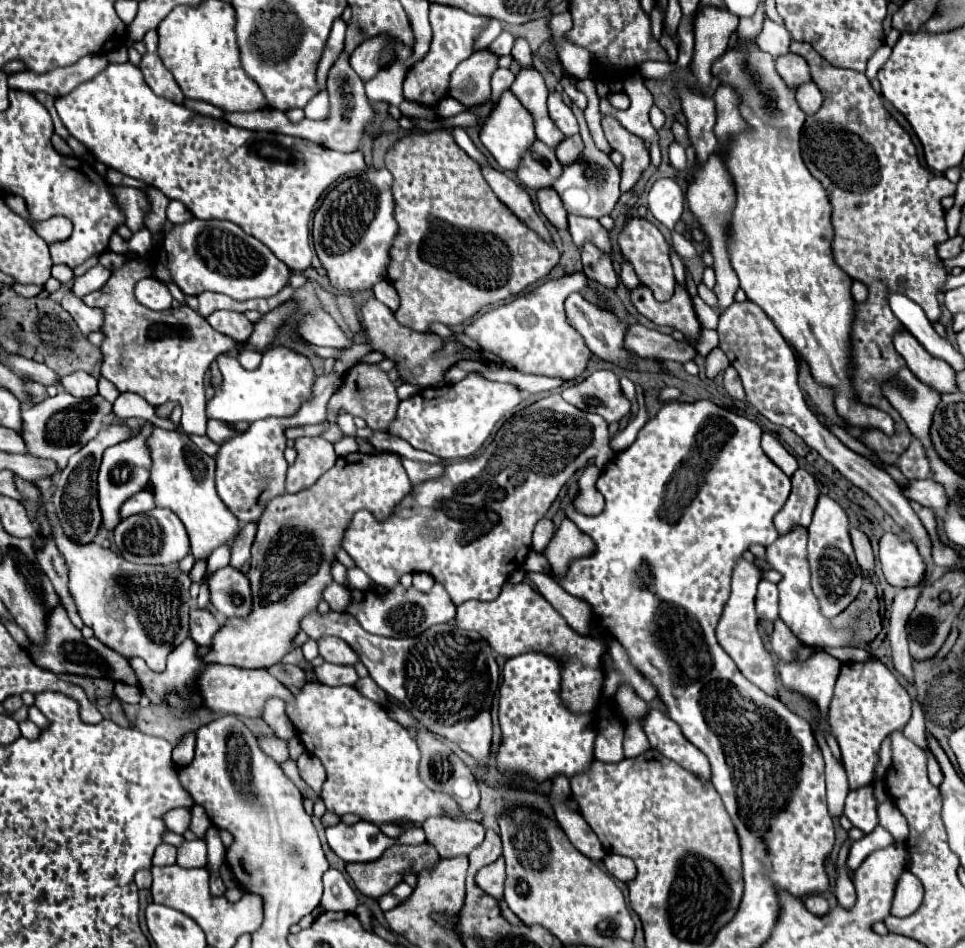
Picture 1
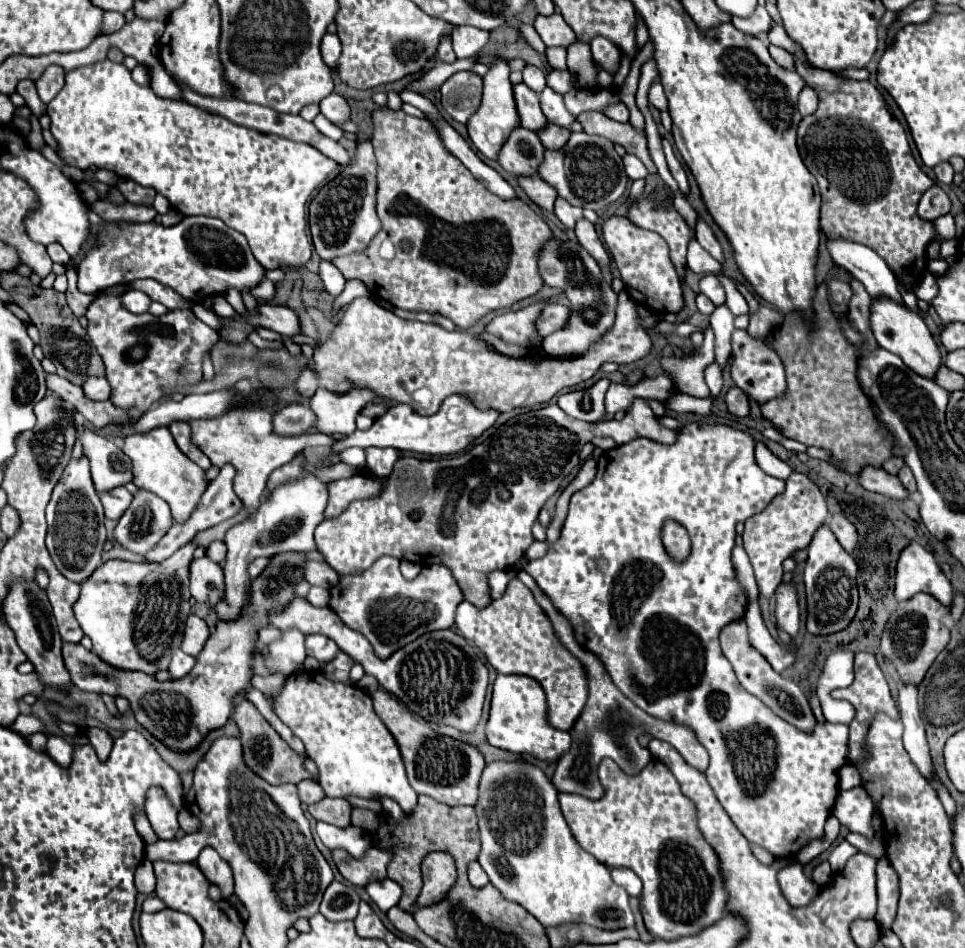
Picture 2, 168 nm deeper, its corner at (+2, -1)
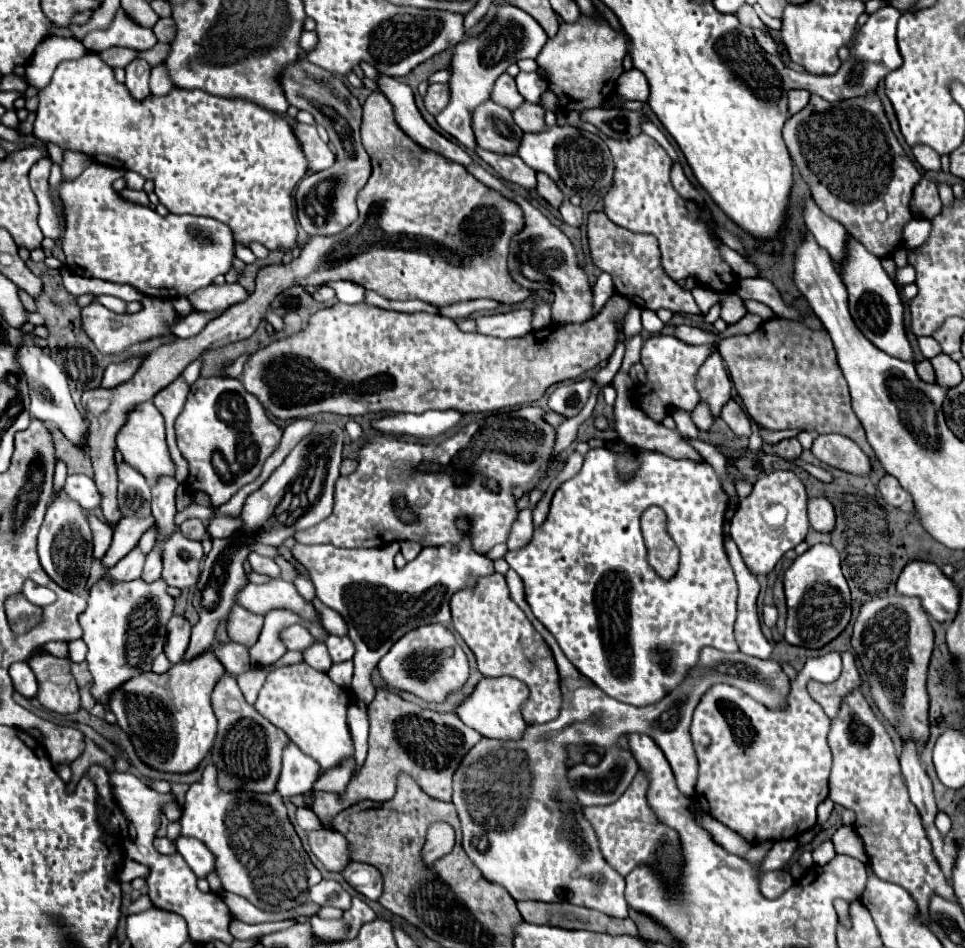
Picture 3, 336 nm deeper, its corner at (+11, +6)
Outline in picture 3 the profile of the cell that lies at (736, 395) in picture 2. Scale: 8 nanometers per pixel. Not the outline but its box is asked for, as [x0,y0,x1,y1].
[722,400,750,436]

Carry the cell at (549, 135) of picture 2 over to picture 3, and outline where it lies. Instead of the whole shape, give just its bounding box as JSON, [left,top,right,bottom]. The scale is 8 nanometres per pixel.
[512,102,544,132]

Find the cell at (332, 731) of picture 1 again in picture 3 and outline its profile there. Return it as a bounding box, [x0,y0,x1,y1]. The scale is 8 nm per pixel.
[254,660,354,770]

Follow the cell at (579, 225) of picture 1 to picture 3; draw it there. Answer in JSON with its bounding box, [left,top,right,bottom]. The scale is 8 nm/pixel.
[536,172,564,208]

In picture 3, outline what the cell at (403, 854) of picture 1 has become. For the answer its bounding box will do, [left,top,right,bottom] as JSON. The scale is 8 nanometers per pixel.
[308,828,350,872]

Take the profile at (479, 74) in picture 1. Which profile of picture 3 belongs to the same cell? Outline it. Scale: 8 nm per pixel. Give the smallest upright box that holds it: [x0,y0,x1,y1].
[424,84,450,116]

